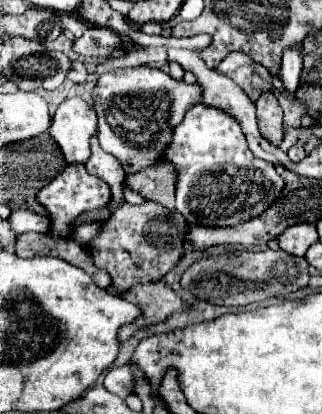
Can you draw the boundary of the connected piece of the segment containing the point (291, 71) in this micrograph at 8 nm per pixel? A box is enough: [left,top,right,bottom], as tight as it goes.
[279,47,302,95]

